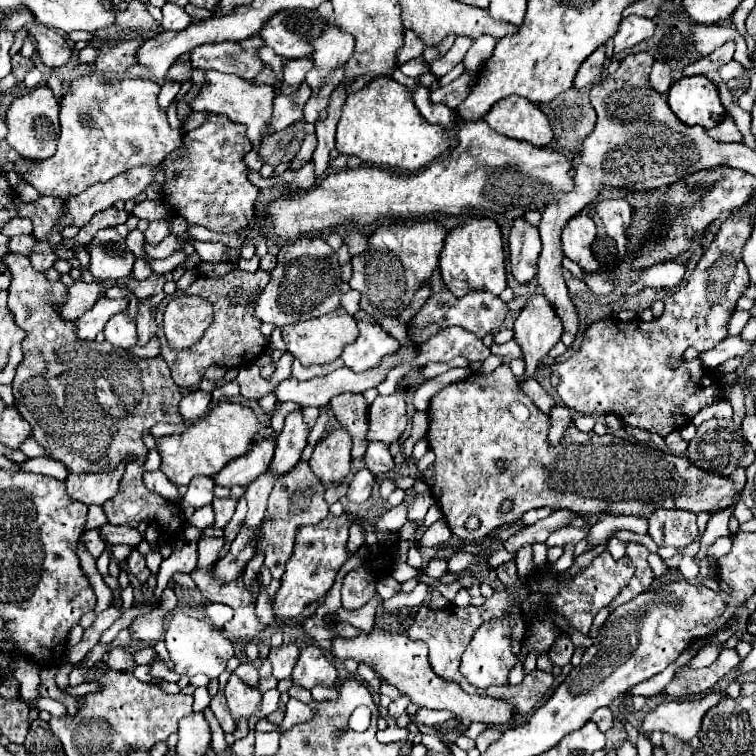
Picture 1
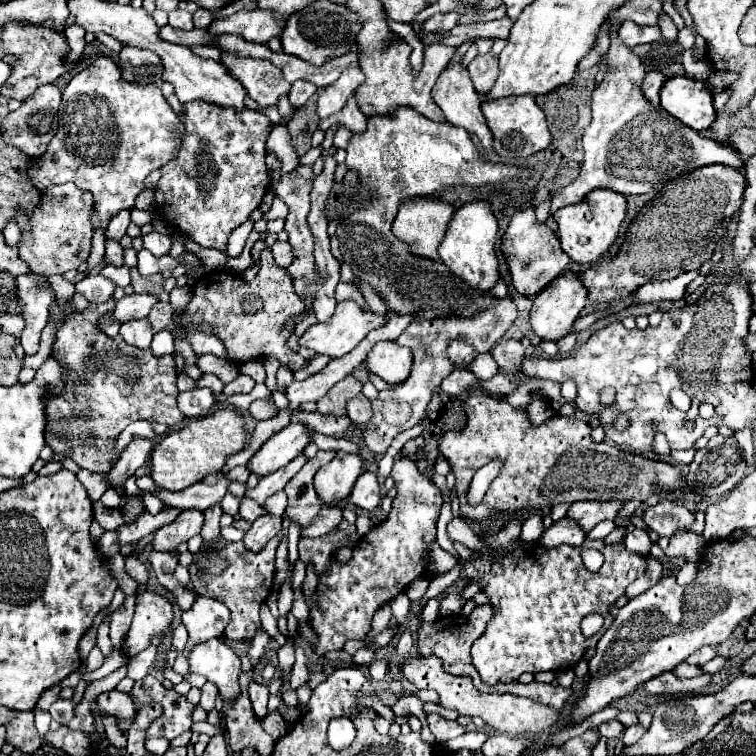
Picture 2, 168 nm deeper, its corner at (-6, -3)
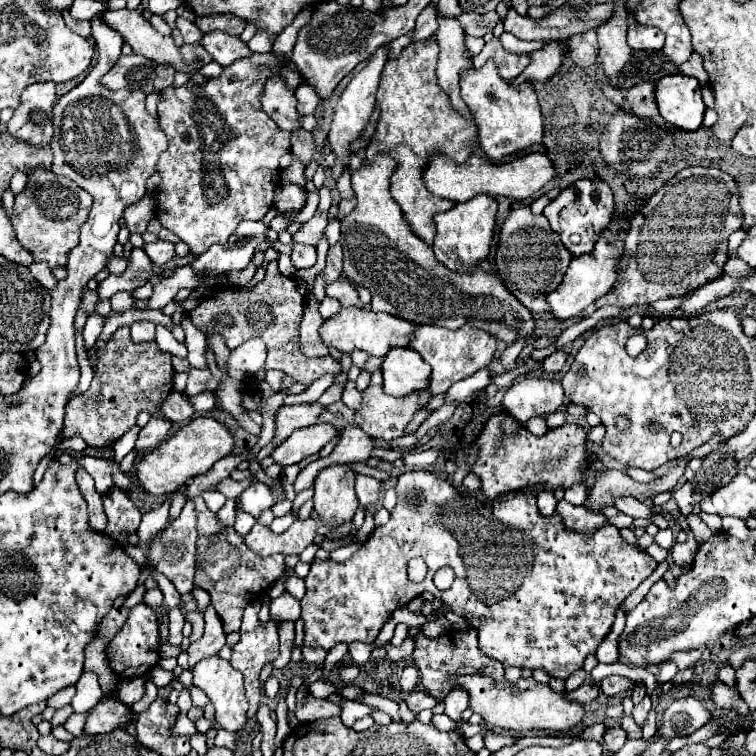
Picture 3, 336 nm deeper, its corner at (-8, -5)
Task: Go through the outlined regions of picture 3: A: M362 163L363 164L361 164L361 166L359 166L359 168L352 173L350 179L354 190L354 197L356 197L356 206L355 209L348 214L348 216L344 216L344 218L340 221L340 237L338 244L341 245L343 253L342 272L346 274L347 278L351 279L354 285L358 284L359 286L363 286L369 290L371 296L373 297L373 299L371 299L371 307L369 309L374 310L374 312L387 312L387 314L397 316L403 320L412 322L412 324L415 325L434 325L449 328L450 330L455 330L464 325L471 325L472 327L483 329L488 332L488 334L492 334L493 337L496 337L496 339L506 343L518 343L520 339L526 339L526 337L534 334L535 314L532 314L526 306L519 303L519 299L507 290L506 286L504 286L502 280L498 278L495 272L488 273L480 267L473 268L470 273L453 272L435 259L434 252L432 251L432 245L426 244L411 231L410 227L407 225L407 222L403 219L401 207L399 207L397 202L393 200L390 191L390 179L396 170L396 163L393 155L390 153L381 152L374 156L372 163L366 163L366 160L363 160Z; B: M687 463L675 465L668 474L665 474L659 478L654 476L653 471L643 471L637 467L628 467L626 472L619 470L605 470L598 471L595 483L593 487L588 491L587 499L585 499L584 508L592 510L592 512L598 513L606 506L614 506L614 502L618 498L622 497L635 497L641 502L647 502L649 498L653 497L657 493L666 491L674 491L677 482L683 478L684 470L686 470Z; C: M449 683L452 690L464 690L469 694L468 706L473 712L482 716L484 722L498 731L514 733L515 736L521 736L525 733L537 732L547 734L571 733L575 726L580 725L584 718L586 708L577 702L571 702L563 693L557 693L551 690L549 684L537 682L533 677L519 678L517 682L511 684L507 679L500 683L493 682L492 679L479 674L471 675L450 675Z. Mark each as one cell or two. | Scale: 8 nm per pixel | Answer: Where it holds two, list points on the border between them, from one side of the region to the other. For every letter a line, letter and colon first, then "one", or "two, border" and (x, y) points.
A: one
B: two, border (625, 472), (638, 481), (648, 482), (656, 479)
C: one

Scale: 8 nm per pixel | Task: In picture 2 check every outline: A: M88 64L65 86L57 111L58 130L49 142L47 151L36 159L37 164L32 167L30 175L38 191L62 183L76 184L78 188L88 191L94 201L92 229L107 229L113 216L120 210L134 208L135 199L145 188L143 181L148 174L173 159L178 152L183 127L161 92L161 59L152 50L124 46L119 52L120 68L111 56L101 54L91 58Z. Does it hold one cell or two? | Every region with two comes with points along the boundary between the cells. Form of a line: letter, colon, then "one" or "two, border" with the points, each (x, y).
A: two, border (120, 68), (120, 75), (130, 83), (140, 85), (150, 83), (159, 87)

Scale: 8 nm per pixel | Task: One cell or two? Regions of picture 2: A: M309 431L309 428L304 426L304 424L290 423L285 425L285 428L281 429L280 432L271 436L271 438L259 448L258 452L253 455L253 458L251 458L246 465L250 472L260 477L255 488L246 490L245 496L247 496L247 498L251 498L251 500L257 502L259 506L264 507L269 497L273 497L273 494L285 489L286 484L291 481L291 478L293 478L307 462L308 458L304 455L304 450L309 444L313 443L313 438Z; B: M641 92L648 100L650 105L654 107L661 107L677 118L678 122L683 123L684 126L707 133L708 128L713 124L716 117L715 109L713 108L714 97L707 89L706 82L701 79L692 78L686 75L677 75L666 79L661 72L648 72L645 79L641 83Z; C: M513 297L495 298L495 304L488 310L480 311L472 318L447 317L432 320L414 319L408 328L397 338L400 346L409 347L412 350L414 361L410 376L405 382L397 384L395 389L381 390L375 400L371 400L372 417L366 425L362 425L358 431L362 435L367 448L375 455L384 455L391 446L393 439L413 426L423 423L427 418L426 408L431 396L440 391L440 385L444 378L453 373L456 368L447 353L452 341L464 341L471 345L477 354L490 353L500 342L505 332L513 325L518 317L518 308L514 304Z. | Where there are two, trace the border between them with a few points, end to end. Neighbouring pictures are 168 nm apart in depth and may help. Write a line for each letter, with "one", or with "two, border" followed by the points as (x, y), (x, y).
A: two, border (303, 453), (299, 453), (275, 471), (260, 477)
B: two, border (666, 79), (658, 91), (660, 106)
C: one

